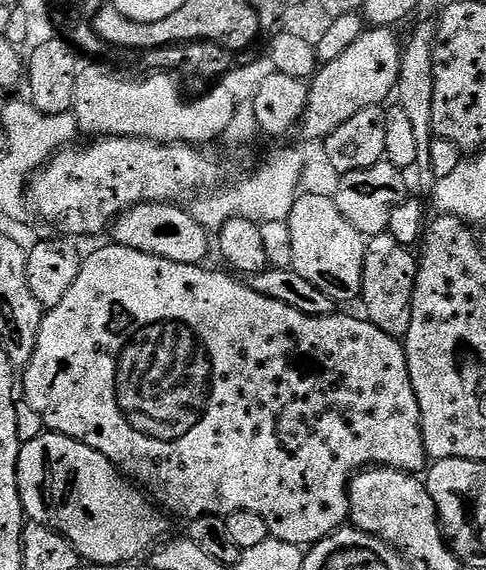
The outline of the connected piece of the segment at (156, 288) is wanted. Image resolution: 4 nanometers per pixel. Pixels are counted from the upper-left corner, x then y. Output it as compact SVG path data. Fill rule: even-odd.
M116 244L108 245L99 247L94 254L86 253L84 255L79 268L79 276L75 276L75 284L71 284L70 290L67 291L67 296L63 296L63 301L55 308L44 311L41 327L39 328L39 336L35 344L35 352L31 356L29 365L24 367L23 370L23 374L25 374L25 393L23 393L23 398L39 414L44 425L52 433L62 434L68 438L85 442L91 448L95 448L95 452L107 456L107 460L111 460L111 464L115 469L121 471L130 482L140 487L162 511L168 512L170 515L172 515L171 513L178 514L179 517L185 518L184 520L201 518L204 514L224 516L231 512L239 512L240 510L255 512L255 516L263 516L263 520L267 520L267 528L272 537L279 540L287 540L287 544L308 548L314 546L319 540L331 536L349 522L349 480L355 472L374 466L390 466L396 470L407 470L410 472L421 472L426 469L427 455L425 453L425 445L423 444L423 436L421 435L421 409L419 408L419 400L415 396L415 388L411 384L405 347L398 339L387 336L387 332L375 328L375 324L371 324L361 316L352 318L349 314L334 312L332 314L324 314L320 318L319 316L304 314L287 304L279 304L279 300L271 300L267 296L259 296L259 292L255 292L248 284L238 280L229 272L220 274L217 270L204 270L206 267L201 264L188 266L187 264L179 264L175 260L167 260L159 256L151 256L147 252L139 252L135 248L123 248Z

